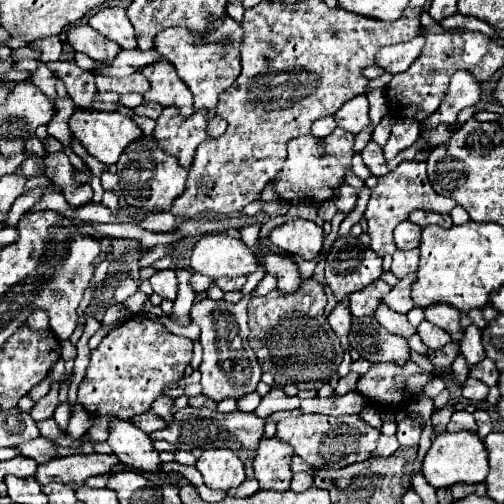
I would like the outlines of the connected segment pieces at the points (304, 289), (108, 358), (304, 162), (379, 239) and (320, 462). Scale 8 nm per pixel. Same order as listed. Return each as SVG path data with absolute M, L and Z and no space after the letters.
M305 279L297 293L271 291L265 297L253 297L249 301L249 341L251 349L263 371L269 371L275 385L291 385L305 381L331 381L337 377L337 367L343 359L343 349L339 337L325 317L327 295L321 283L315 279Z
M143 313L131 317L121 327L113 329L97 349L91 351L85 379L79 383L77 403L91 415L115 415L131 419L151 409L151 403L167 385L183 377L185 367L193 357L193 341L173 335L159 321L151 321Z
M337 127L329 137L317 139L313 135L299 137L287 145L287 161L275 177L275 195L291 205L321 205L333 199L345 183L345 171L351 169L353 133Z
M403 161L395 171L379 177L377 187L371 191L371 199L367 203L365 209L365 217L367 217L367 233L371 237L371 251L375 251L377 255L393 255L395 251L395 243L393 243L393 229L395 225L399 225L401 221L407 221L411 211L415 209L423 209L423 211L433 211L433 213L443 213L449 215L451 209L457 205L455 199L451 197L443 197L437 195L427 179L427 171L425 171L425 163L415 163L415 161Z
M301 415L277 423L277 437L289 443L295 449L295 453L315 469L341 469L351 463L369 459L379 435L379 429L367 425L359 415Z

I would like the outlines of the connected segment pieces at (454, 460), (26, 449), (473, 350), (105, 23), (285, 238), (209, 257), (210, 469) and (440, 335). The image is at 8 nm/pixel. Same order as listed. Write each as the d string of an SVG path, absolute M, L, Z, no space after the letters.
M459 431L459 433L441 433L433 443L431 449L425 455L423 461L423 475L427 483L435 489L441 487L451 487L455 483L481 483L485 481L489 473L489 463L487 463L487 451L483 441L469 431Z
M39 437L39 439L33 439L33 441L17 445L17 449L19 449L19 455L23 455L23 457L31 457L37 463L47 463L47 459L53 457L57 447L49 439Z
M469 325L465 329L465 337L461 339L459 345L461 345L461 353L463 353L469 369L485 359L485 349L481 345L481 331L475 325Z
M107 7L97 11L87 21L93 29L97 29L107 39L119 43L123 49L137 49L135 31L133 25L127 19L127 13L123 7Z
M293 219L269 233L271 245L301 259L315 259L323 247L323 229L305 219Z
M209 233L195 243L191 255L193 271L211 279L239 277L257 271L261 259L241 241L225 233Z
M207 449L197 461L203 483L211 489L231 489L243 483L243 463L231 449Z
M421 321L421 325L417 327L417 333L429 349L441 349L443 345L447 345L451 341L451 337L447 335L445 329L439 329L437 325L431 325L429 321Z

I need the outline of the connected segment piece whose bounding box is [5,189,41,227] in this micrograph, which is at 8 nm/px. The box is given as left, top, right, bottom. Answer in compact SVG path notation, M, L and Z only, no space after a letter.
M35 189L35 191L31 191L31 193L21 195L21 197L13 203L13 207L11 207L11 211L9 211L9 217L7 217L7 223L5 223L5 225L15 227L15 225L19 223L21 213L29 211L29 209L31 209L31 205L35 205L35 203L37 203L37 199L39 199L39 197L41 197L41 189Z

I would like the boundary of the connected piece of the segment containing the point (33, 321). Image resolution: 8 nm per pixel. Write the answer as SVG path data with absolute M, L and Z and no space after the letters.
M35 309L35 313L31 313L31 317L27 319L27 325L35 331L43 331L49 327L49 317L47 317L47 311L43 309Z

